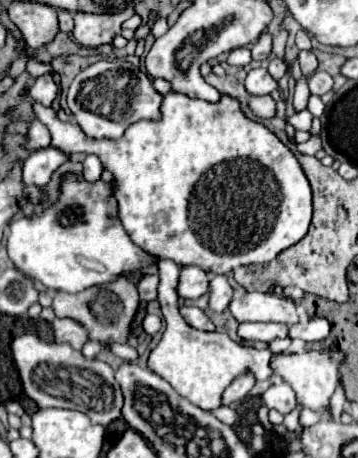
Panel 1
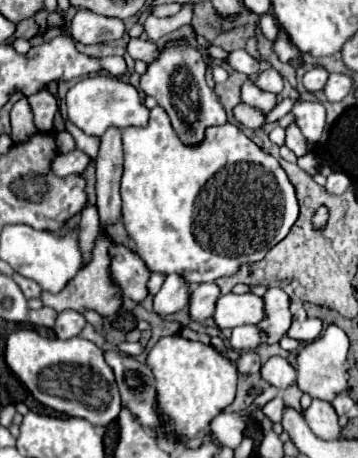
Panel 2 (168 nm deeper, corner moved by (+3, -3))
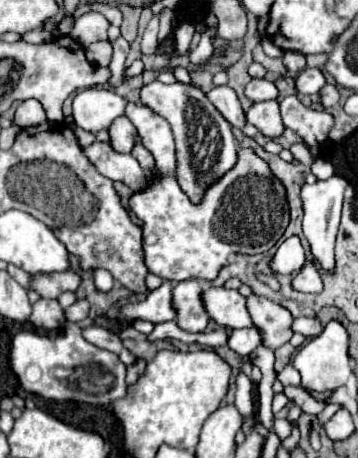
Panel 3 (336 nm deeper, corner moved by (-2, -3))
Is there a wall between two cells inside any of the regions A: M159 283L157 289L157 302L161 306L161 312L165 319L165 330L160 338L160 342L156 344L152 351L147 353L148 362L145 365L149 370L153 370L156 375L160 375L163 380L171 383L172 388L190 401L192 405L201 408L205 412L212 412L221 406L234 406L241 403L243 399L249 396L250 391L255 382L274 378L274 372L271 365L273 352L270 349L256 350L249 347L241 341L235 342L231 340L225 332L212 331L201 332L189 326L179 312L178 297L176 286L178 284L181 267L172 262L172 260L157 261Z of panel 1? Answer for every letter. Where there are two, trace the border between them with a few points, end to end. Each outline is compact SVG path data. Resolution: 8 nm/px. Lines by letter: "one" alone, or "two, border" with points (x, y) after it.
A: two, border (256, 380), (249, 370), (240, 373), (223, 392), (221, 396), (221, 403), (223, 405)

